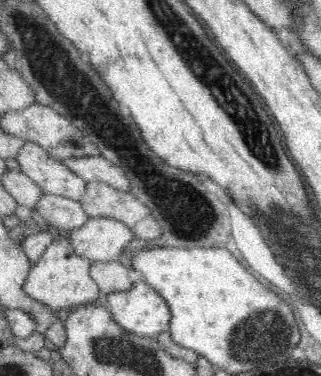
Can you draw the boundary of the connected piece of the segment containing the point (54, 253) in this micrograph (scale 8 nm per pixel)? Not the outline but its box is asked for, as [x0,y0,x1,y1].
[21,233,98,311]

